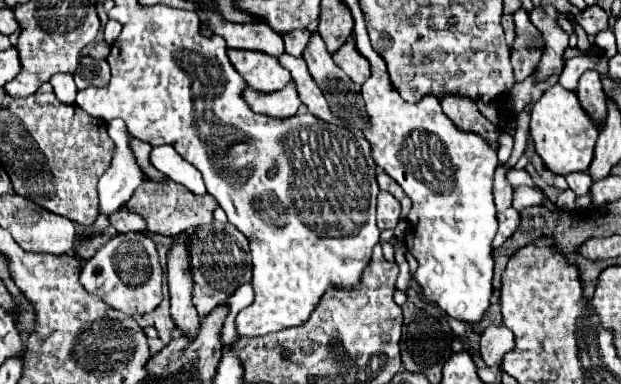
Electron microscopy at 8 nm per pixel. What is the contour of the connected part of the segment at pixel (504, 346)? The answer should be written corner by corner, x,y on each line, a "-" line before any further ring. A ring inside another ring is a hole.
489,325
481,335
481,357
489,367
499,367
505,353
515,349
515,335
507,327

